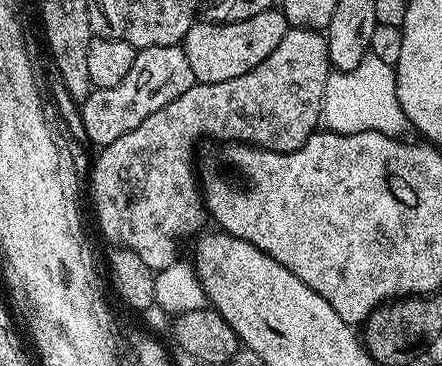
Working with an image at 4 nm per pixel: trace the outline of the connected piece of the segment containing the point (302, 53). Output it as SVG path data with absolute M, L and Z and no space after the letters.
M289 28L288 33L282 35L282 43L278 43L258 67L246 71L246 75L226 79L226 83L192 85L190 91L154 111L150 119L142 119L134 131L126 131L126 135L114 139L114 143L103 146L97 152L100 154L96 162L93 160L90 165L90 187L92 183L96 221L105 239L113 241L113 246L134 251L134 255L138 255L138 259L153 271L176 263L176 244L183 237L199 234L206 222L202 185L197 170L196 173L192 170L192 141L199 137L217 137L220 143L239 141L275 153L289 153L302 147L320 125L320 104L329 72L327 36L314 29Z

